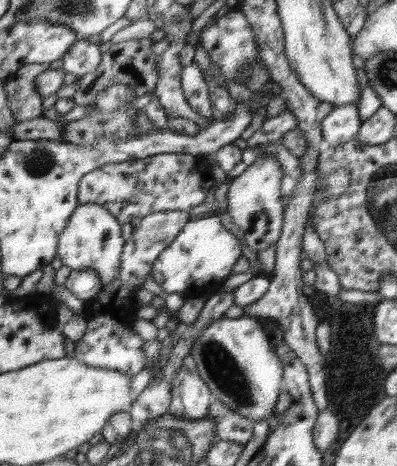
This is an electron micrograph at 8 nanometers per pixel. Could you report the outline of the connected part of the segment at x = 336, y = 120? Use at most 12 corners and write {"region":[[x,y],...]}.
{"region":[[337,106],[321,121],[325,146],[349,143],[362,121],[358,106]]}

